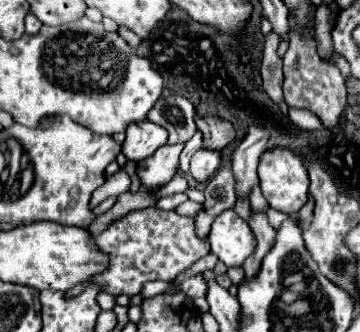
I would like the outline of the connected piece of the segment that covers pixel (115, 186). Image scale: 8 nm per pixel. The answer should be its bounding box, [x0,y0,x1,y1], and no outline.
[91,170,131,208]

